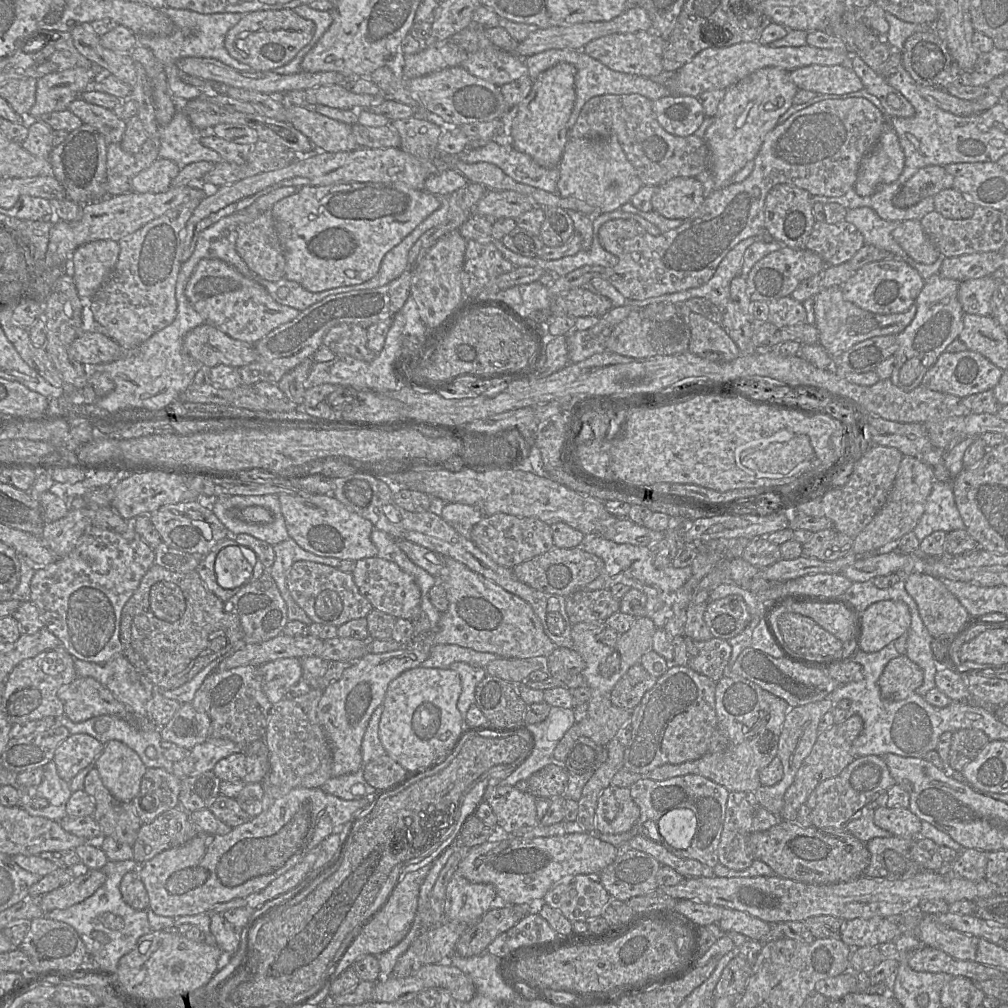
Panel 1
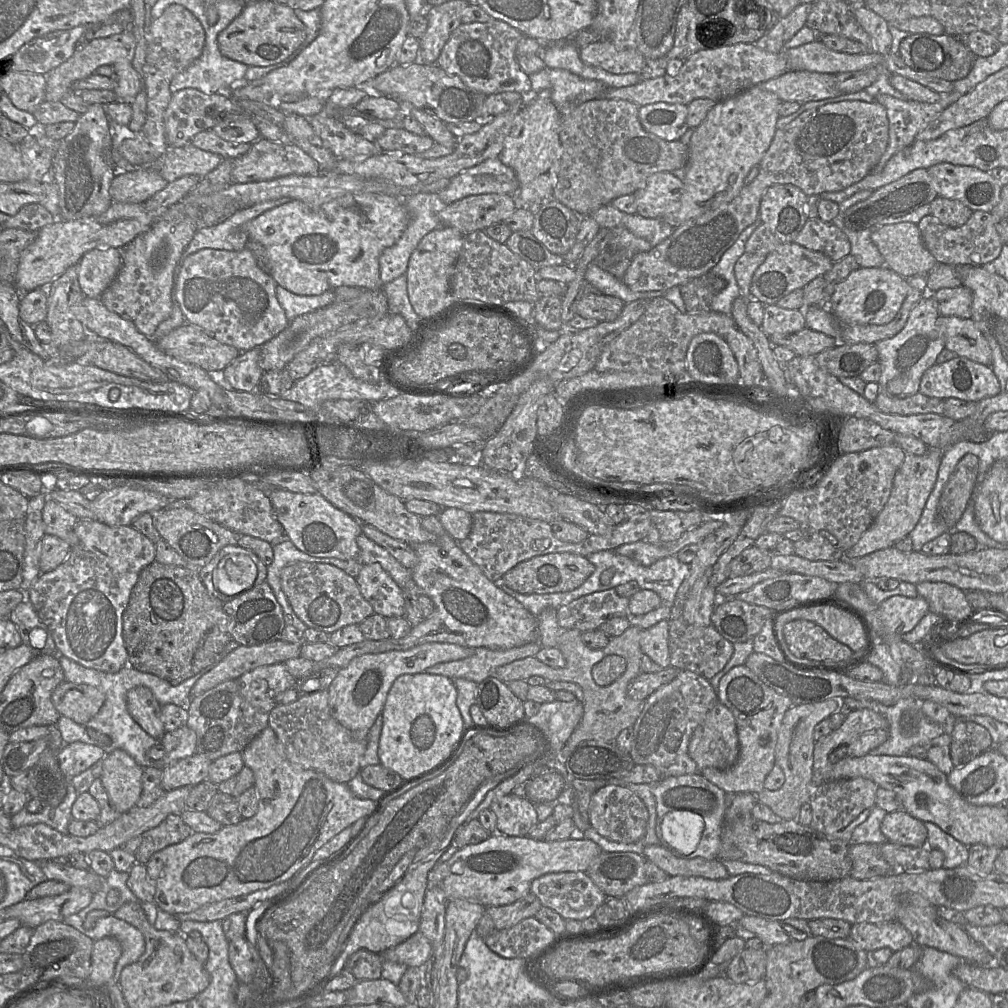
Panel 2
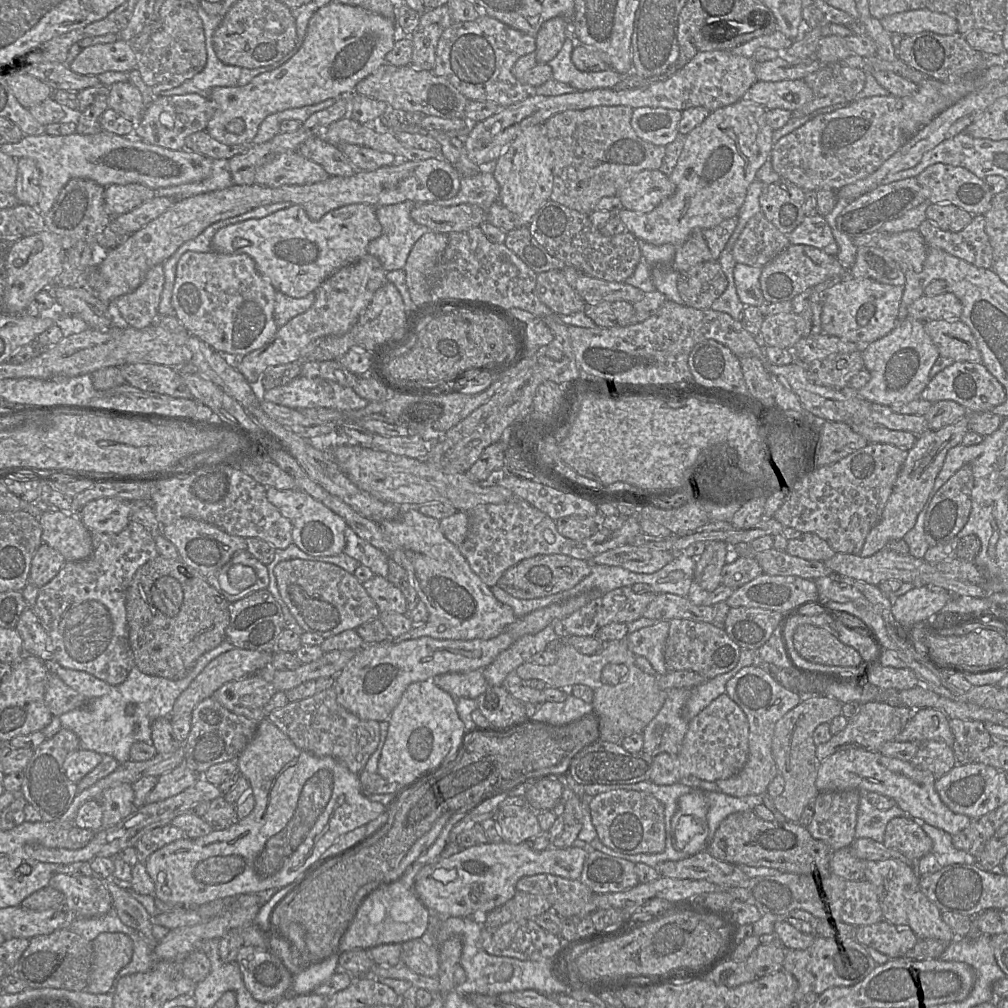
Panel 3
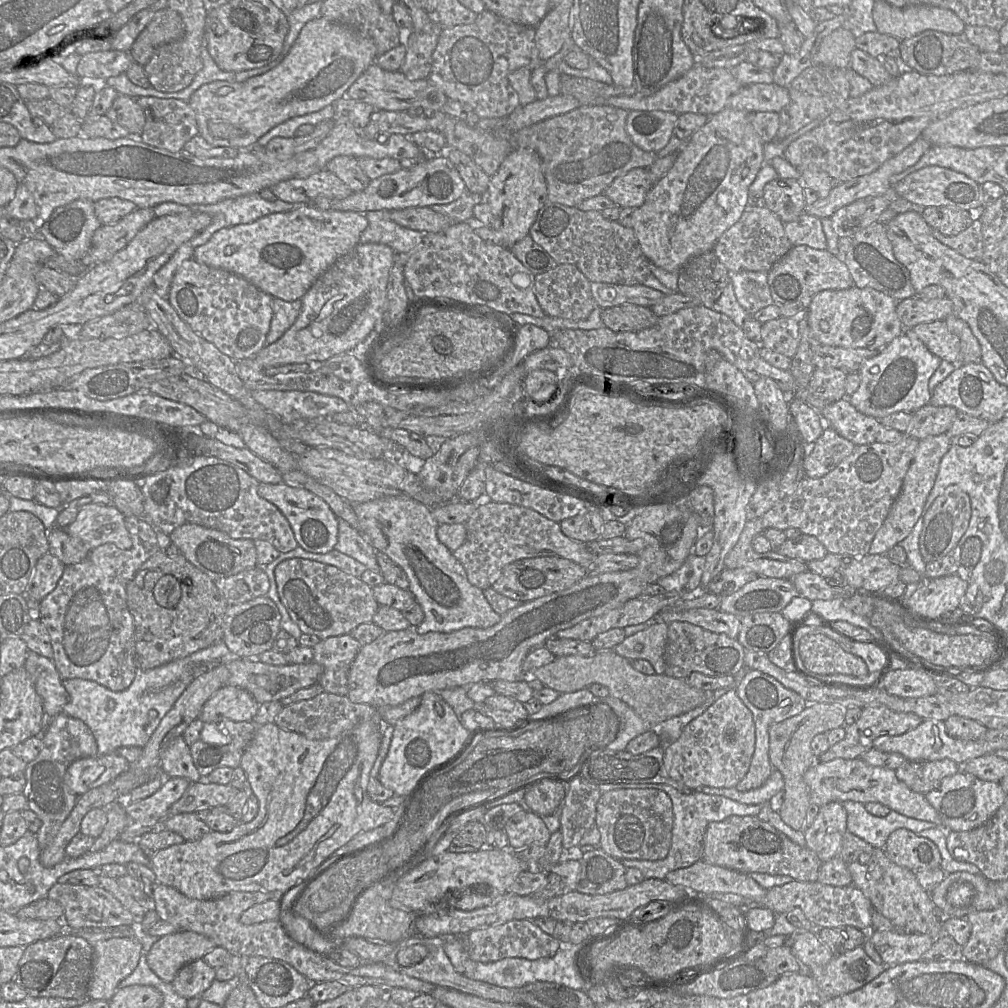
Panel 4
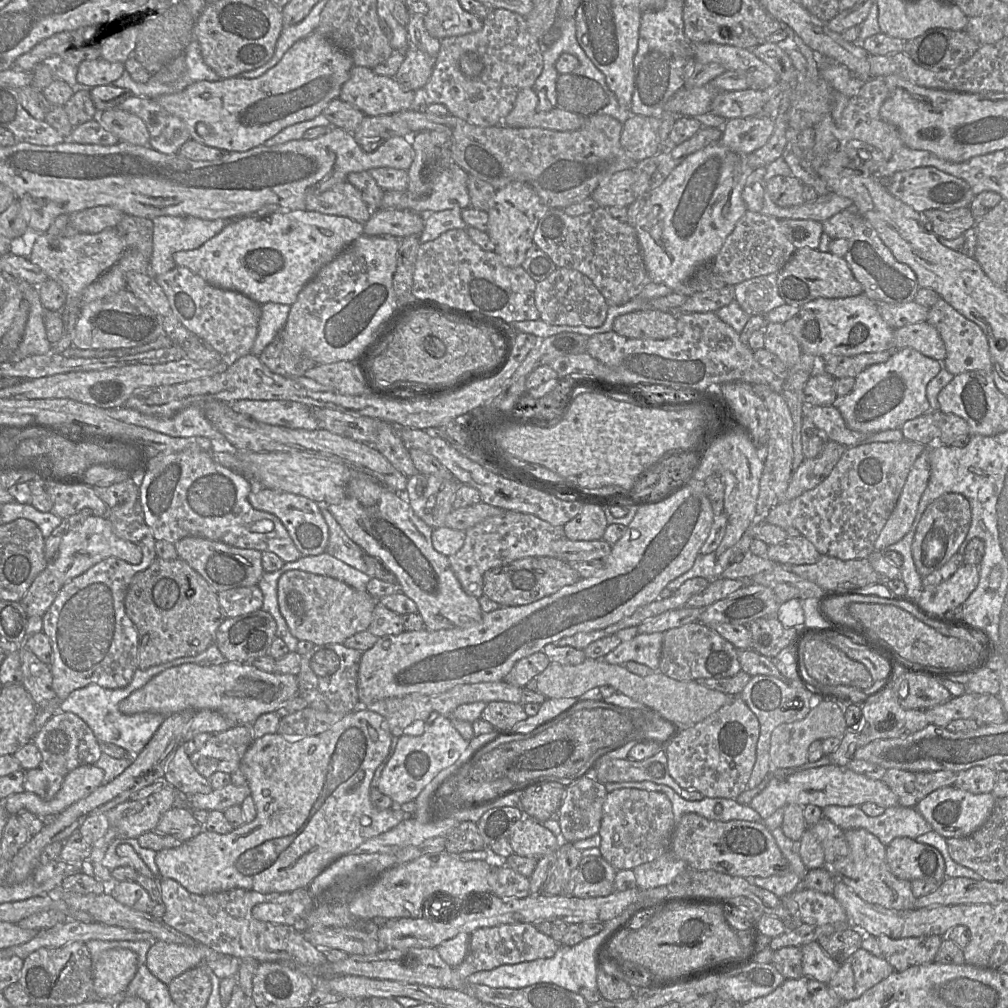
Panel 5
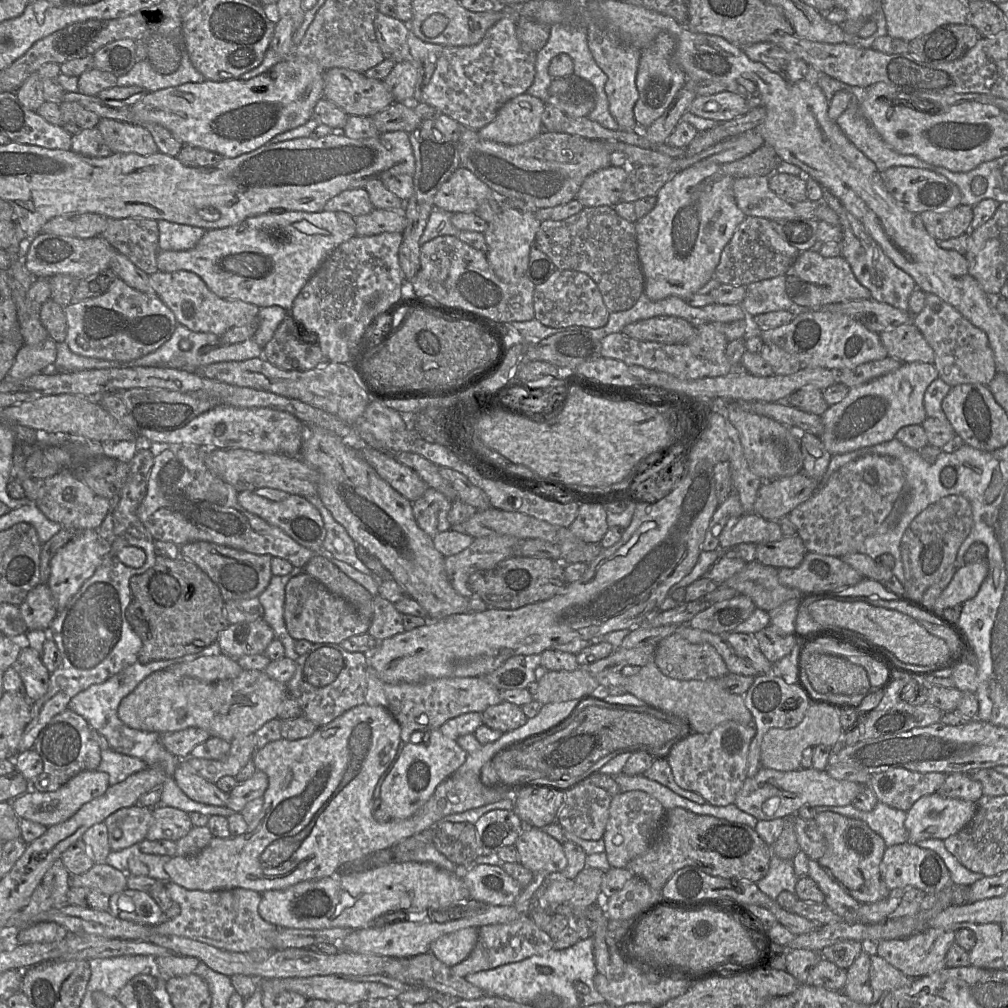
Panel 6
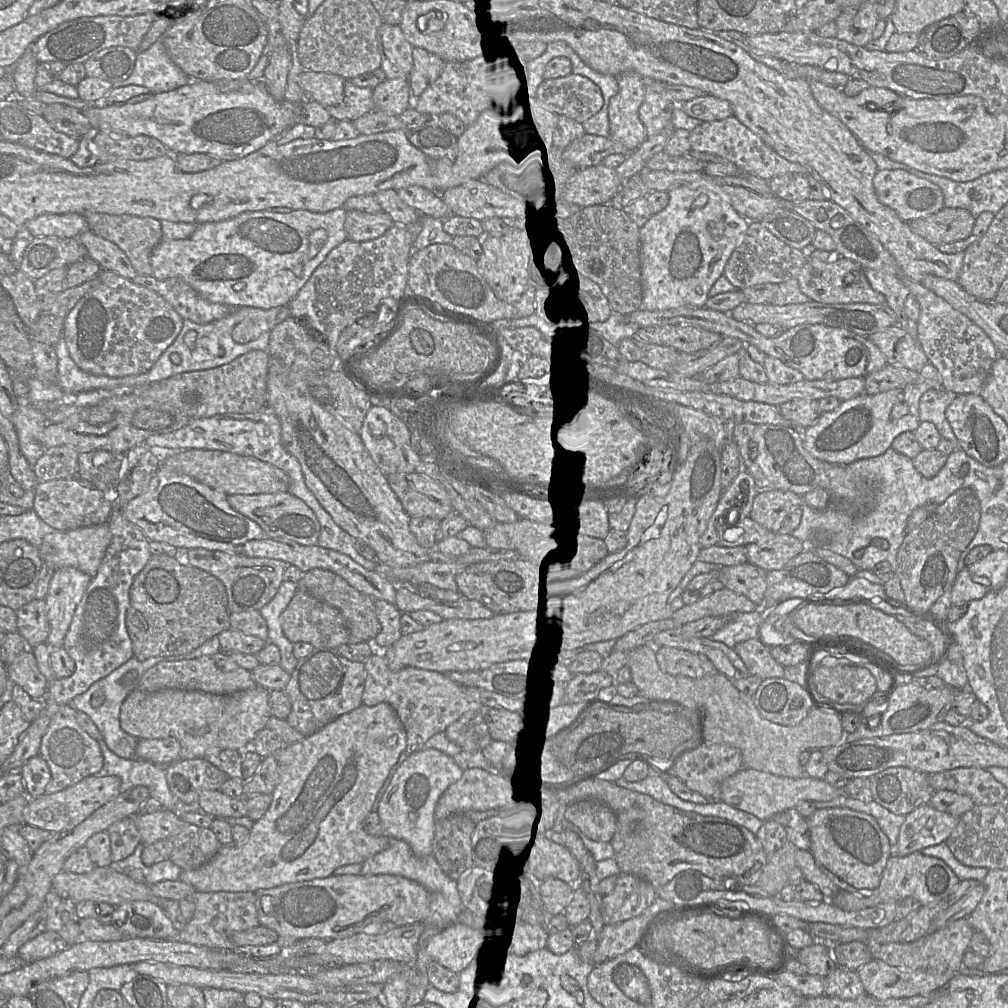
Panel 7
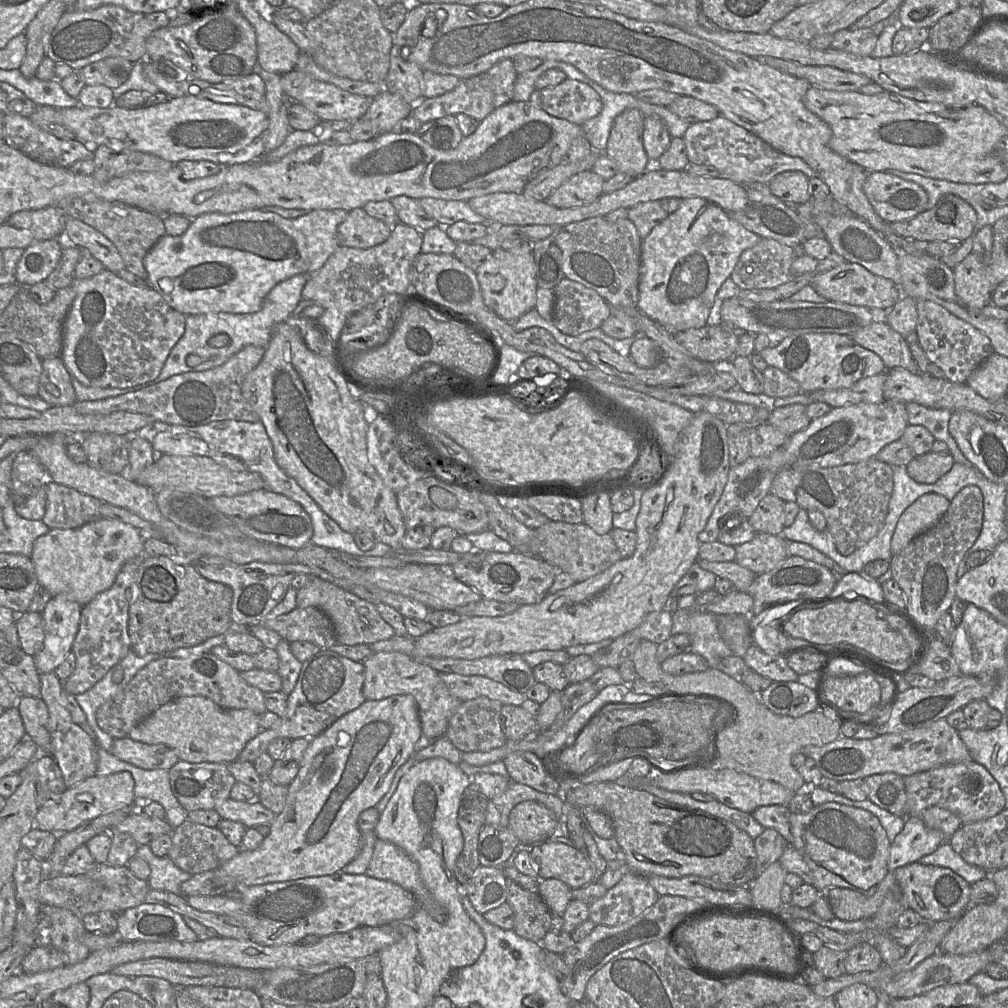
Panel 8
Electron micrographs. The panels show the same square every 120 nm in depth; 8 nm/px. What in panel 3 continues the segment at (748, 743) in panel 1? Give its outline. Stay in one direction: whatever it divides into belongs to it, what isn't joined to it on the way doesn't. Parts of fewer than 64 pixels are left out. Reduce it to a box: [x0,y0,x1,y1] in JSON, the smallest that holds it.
[716,662,802,797]

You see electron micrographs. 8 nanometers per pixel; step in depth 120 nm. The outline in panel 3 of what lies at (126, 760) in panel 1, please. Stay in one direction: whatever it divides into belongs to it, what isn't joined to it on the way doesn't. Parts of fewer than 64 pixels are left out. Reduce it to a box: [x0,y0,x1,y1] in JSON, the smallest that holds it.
[101,783,136,828]

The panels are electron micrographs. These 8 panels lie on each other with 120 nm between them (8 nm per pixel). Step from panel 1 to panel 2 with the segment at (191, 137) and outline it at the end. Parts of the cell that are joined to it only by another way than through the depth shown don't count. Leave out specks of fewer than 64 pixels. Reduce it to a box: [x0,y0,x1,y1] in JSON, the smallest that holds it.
[153,142,222,183]

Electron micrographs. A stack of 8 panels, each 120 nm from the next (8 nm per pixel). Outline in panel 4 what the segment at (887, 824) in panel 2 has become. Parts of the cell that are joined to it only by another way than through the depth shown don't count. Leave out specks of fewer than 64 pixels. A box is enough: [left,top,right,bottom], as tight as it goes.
[884,828,941,873]

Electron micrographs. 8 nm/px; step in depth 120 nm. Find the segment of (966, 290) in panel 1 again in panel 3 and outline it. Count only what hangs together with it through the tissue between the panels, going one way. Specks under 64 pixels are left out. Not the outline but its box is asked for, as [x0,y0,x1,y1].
[908,292,963,322]

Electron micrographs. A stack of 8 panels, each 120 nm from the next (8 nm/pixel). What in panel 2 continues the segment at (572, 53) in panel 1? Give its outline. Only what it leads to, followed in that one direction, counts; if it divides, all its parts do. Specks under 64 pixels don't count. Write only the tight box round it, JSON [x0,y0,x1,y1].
[529,67,606,115]

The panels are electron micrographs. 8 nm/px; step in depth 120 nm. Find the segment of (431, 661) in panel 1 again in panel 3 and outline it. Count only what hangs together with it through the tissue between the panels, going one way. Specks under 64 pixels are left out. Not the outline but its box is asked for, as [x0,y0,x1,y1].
[433,669,488,704]

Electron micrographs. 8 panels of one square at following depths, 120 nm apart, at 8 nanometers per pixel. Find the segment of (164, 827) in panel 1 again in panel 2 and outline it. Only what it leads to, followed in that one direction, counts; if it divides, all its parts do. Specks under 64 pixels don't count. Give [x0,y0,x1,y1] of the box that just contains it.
[134,814,192,864]

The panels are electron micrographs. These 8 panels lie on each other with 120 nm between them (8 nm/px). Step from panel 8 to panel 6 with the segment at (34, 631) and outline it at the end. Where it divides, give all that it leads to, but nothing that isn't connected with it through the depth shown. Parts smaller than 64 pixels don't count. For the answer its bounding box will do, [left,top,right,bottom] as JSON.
[19,583,58,633]

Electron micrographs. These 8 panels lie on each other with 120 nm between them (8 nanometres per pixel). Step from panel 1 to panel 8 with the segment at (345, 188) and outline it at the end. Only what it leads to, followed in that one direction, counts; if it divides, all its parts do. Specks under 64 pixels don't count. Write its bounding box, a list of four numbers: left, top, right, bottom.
[143,209,347,315]

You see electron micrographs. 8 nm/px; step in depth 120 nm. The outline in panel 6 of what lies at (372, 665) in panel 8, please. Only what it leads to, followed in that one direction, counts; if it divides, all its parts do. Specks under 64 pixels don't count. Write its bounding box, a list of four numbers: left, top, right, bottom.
[365,667,503,742]

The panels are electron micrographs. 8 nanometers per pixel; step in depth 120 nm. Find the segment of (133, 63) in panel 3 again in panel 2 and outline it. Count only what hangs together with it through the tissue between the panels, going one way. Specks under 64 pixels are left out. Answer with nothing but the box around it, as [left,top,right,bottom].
[45,29,136,101]

